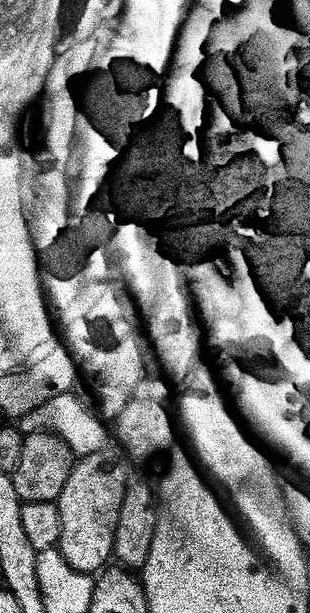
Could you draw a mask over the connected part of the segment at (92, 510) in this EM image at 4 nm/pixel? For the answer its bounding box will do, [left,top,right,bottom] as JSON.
[56,447,128,574]

